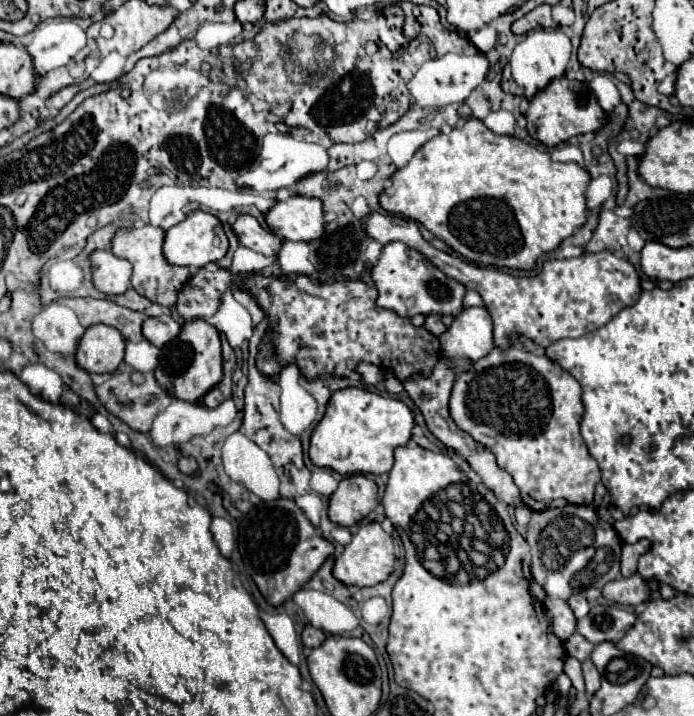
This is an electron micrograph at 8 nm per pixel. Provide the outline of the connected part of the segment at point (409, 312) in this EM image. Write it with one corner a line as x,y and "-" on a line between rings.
392,242
382,248
378,264
372,268
372,280
378,288
378,300
376,304
380,308
392,310
398,316
412,318
416,314
452,314
458,316
462,312
462,298
466,288
458,284
456,280
444,276
428,258
420,256
414,248
408,248
406,244

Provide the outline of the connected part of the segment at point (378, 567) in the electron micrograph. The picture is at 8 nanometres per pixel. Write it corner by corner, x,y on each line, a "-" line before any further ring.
370,522
356,530
356,534
352,536
352,542
336,558
332,574
336,580
344,582
346,586
354,584
358,588
371,587
388,580
388,576
394,572
394,562
396,562
396,556
394,556
392,536
386,534
378,522

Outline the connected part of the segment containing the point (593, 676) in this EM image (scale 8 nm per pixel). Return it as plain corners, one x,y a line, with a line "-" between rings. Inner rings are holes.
592,660
582,662
582,672
584,672
584,680
586,680
586,694
590,698
600,688
600,674
598,674
596,666
592,664

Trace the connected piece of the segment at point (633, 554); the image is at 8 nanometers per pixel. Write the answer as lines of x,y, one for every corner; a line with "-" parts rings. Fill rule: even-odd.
638,540
636,544
624,544
622,546
622,576
632,576
636,572
638,558
650,550
648,540

